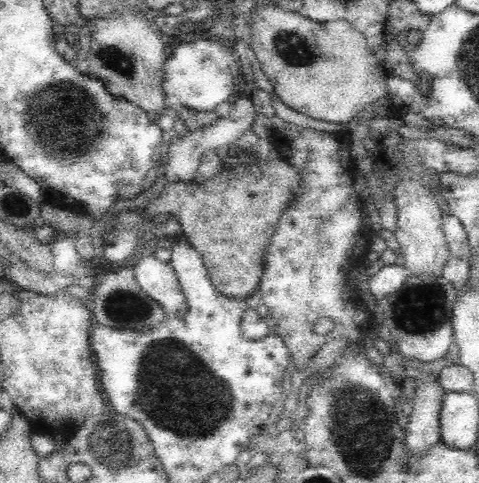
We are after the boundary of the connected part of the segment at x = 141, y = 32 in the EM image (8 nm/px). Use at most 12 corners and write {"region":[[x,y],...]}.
{"region":[[120,7],[87,19],[88,76],[147,113],[168,108],[166,46]]}

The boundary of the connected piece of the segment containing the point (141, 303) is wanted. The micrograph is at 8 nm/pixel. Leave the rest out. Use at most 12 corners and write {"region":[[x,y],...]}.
{"region":[[131,263],[97,276],[95,326],[145,331],[164,308],[138,285]]}

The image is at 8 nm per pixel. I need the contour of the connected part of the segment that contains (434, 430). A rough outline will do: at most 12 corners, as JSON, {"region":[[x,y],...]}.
{"region":[[417,380],[405,426],[411,456],[441,440],[446,391]]}

